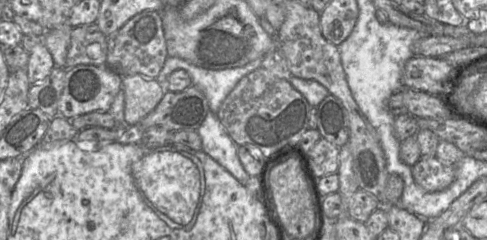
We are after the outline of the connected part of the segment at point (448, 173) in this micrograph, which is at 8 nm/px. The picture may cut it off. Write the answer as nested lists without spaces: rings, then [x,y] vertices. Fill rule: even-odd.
[[[436,156],[421,157],[412,166],[414,181],[426,191],[441,191],[455,178],[455,166],[439,161]]]

